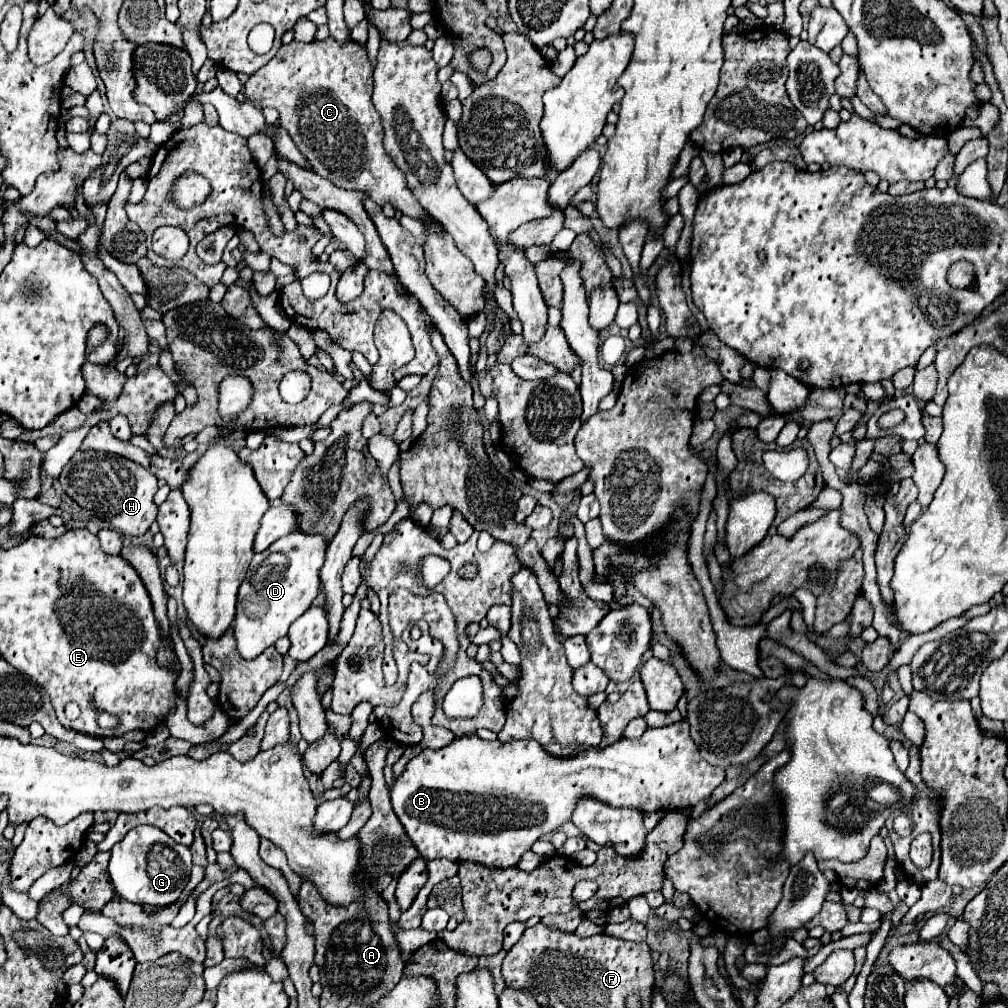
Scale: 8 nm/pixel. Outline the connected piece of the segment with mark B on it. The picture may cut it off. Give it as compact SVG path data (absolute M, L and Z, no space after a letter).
M680 720L676 724L670 724L670 726L662 726L662 728L648 728L640 738L636 740L618 740L606 748L586 748L574 756L550 756L550 752L546 752L536 740L514 740L514 742L486 742L482 740L480 736L476 734L470 734L470 736L460 736L460 738L454 738L454 742L450 742L448 746L440 748L440 750L422 750L416 758L412 758L406 766L406 770L402 772L402 776L396 778L394 786L390 788L390 800L392 800L392 808L396 812L396 816L400 818L408 838L414 842L416 850L422 852L422 856L426 860L436 860L436 858L448 858L448 860L454 860L454 862L464 862L464 860L470 860L470 862L478 862L478 864L484 864L484 866L490 866L490 868L510 868L510 866L516 866L520 856L530 850L530 846L544 834L550 834L554 830L558 830L564 822L570 822L570 816L574 812L574 804L578 804L580 798L594 798L594 800L604 800L604 804L610 804L614 808L638 808L638 812L644 812L644 814L650 814L650 812L666 812L666 810L686 810L686 808L694 808L698 802L706 800L712 790L722 784L724 780L724 770L722 768L714 768L710 766L706 760L702 760L702 756L698 754L698 748L694 746L690 734L688 734L688 722L686 720Z

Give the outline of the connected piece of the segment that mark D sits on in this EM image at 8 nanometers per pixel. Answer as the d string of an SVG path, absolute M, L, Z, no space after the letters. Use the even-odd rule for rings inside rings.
M296 530L252 558L246 580L238 592L238 612L234 620L234 638L242 658L256 658L262 650L274 646L278 638L288 634L290 624L310 608L322 588L320 568L326 558L326 548L326 536ZM276 554L284 558L276 558Z

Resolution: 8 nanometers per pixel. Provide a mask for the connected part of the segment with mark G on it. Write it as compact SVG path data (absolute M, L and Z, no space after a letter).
M136 826L110 850L108 874L116 892L134 904L166 906L180 898L188 884L192 854L184 844L174 842L166 832L154 826Z

